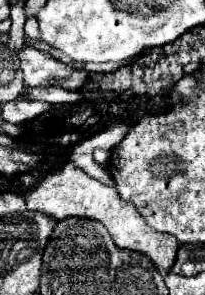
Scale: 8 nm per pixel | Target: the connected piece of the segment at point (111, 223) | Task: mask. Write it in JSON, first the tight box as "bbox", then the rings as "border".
{"bbox":[25,161,179,273],"border":[[[67,161],[61,169],[47,173],[39,185],[35,185],[25,193],[25,201],[27,201],[27,209],[49,213],[55,219],[87,217],[103,223],[119,249],[129,249],[147,255],[159,273],[169,273],[169,269],[175,263],[179,249],[179,241],[175,237],[169,237],[167,233],[153,233],[153,229],[149,229],[145,221],[141,221],[141,215],[137,213],[133,203],[121,201],[115,187],[89,177],[83,169],[75,167],[71,161]]]}

